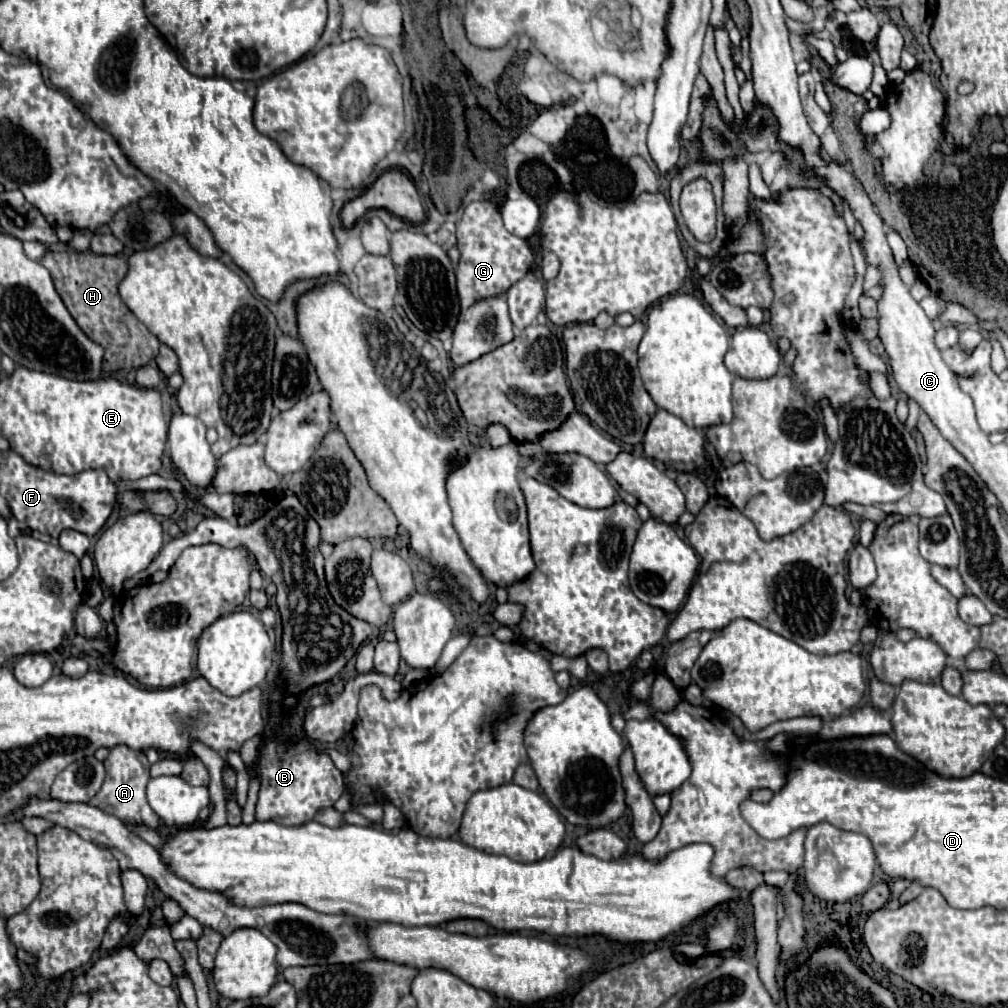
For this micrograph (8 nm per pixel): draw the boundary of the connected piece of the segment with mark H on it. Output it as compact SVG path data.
M47 251L41 265L49 269L57 293L83 333L105 349L103 369L115 373L119 369L139 369L151 363L161 343L117 295L117 285L127 273L127 261L119 255L95 255L91 251L77 253L77 257L73 257L75 261L71 261L71 257L63 259L63 255L57 259L55 255L59 253Z

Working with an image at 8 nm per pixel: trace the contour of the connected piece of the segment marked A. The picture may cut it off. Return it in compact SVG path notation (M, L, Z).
M117 745L111 749L109 757L105 759L105 783L99 789L99 793L89 801L95 807L101 807L103 811L109 811L111 815L117 815L123 823L145 823L151 829L157 829L161 825L161 819L157 813L149 807L145 799L145 785L151 779L149 777L149 761L143 751L135 751L127 745Z

